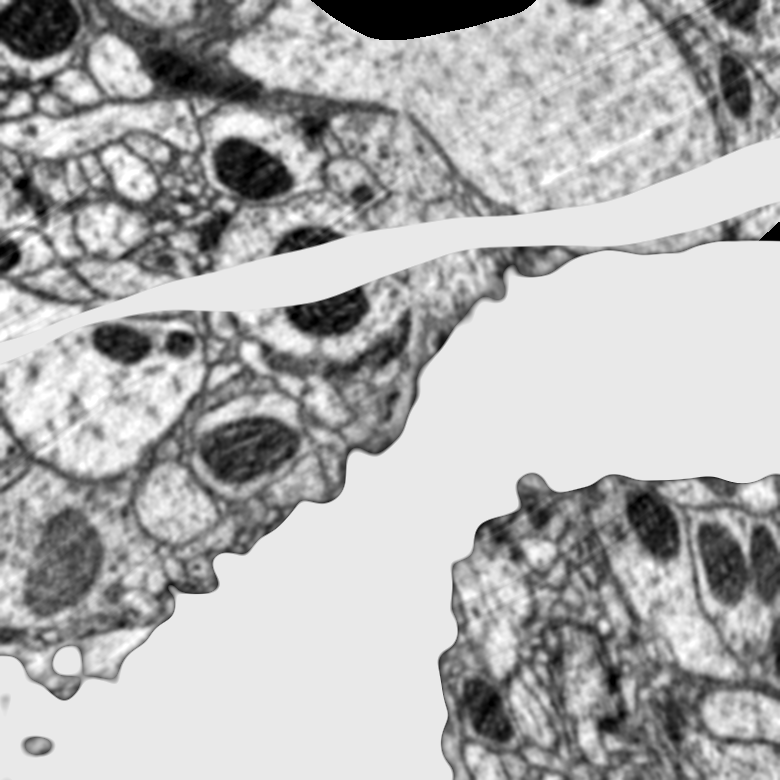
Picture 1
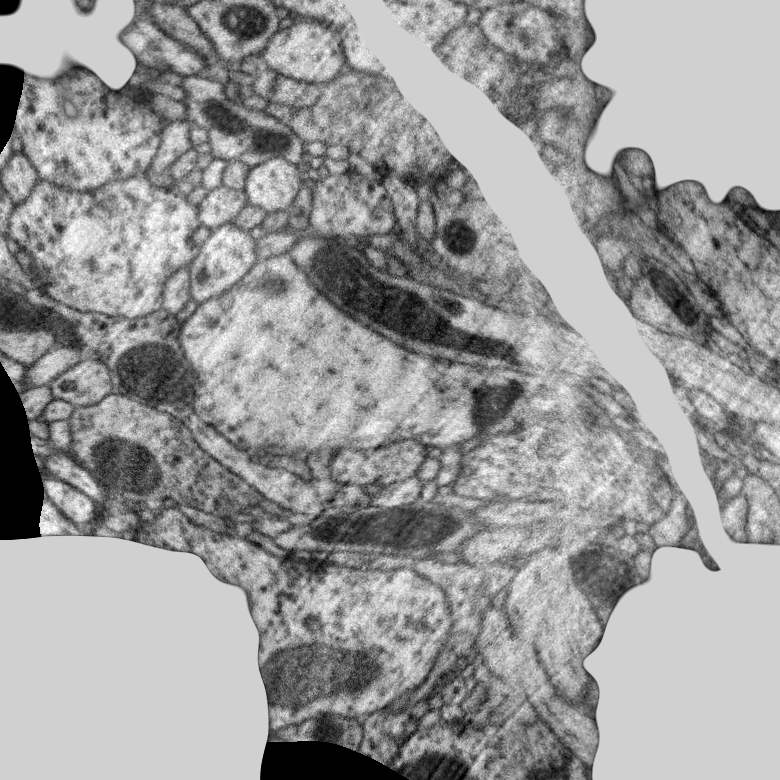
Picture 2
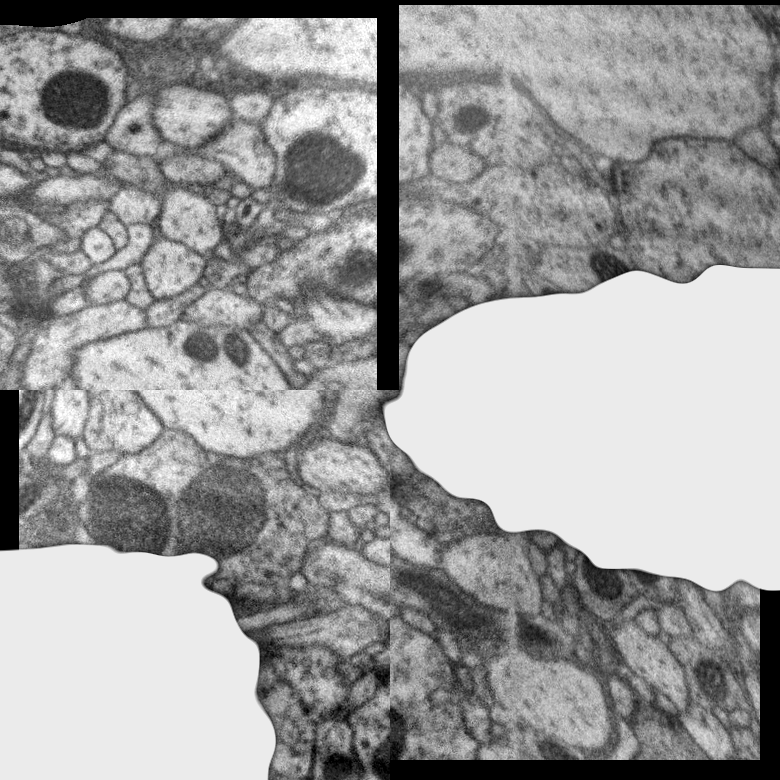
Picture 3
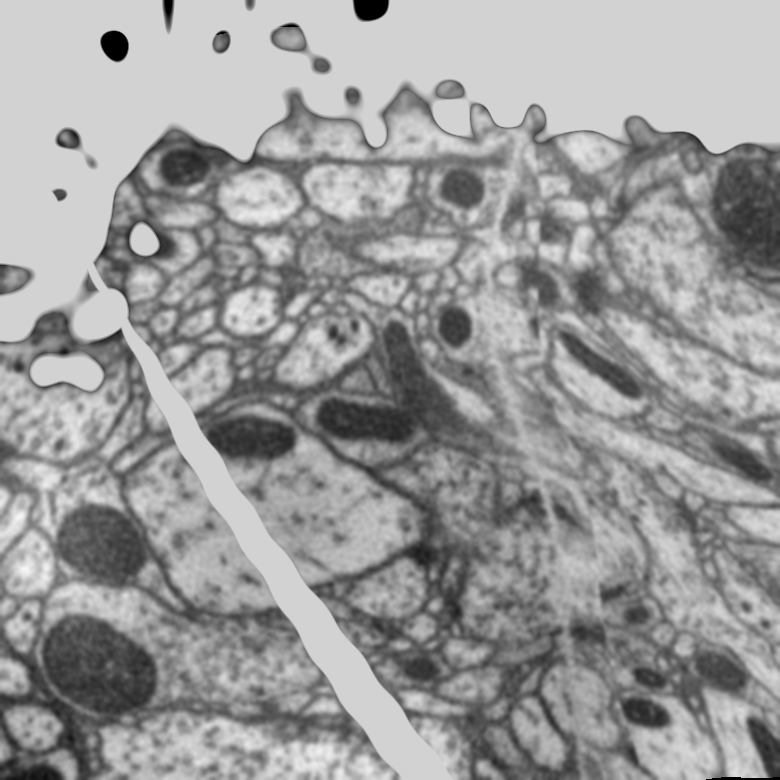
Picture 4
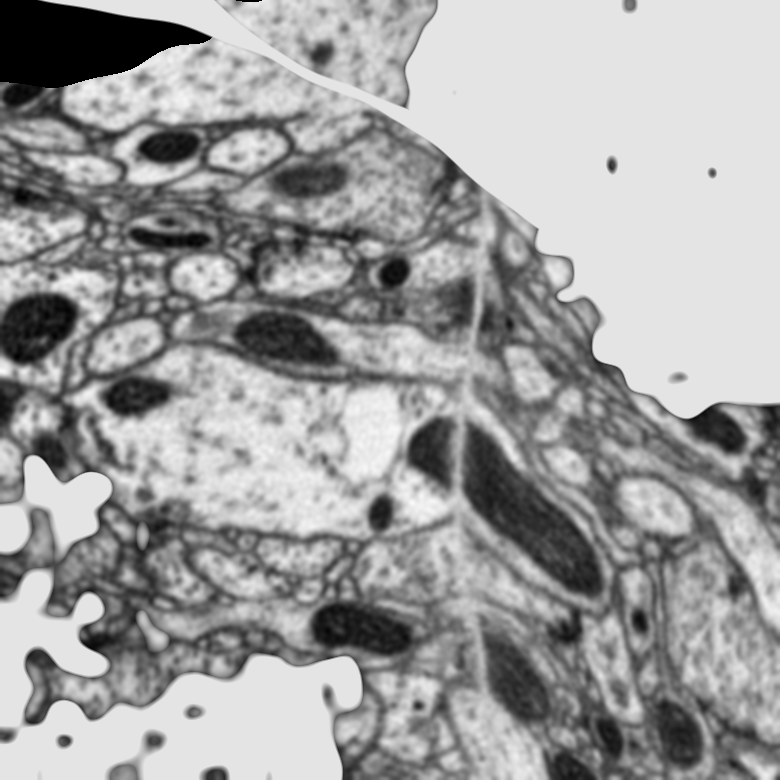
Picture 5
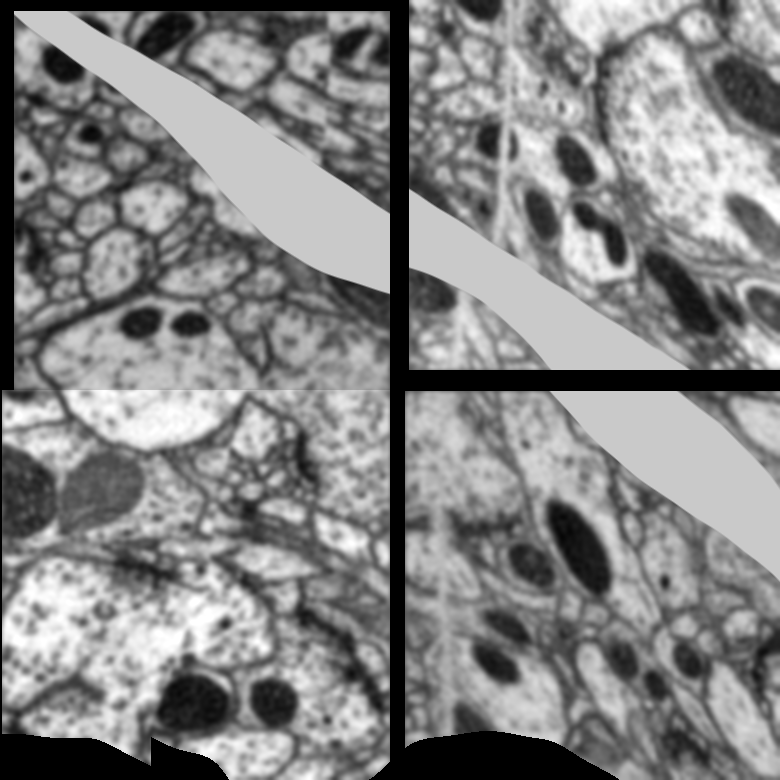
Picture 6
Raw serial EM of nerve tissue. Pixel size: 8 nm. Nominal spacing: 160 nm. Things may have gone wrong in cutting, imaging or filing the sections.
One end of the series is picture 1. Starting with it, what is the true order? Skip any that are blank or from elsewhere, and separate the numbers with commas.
1, 3, 6, 4, 2, 5

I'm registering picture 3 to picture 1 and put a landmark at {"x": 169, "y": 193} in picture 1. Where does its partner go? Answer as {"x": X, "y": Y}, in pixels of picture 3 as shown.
{"x": 224, "y": 217}

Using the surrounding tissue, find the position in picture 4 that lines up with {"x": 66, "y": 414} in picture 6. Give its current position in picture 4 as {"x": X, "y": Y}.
{"x": 147, "y": 563}

